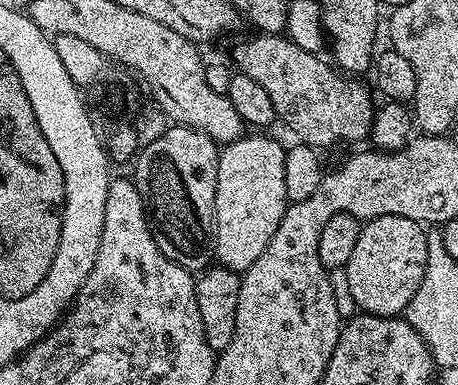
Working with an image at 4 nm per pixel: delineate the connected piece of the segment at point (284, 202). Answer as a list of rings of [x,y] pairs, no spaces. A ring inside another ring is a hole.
[[[242,135],[220,150],[213,212],[216,264],[239,274],[244,274],[251,263],[263,255],[267,243],[271,243],[271,235],[279,228],[279,219],[283,219],[285,209],[291,203],[287,195],[286,146],[281,146],[273,137],[265,137],[269,135],[249,136]]]

